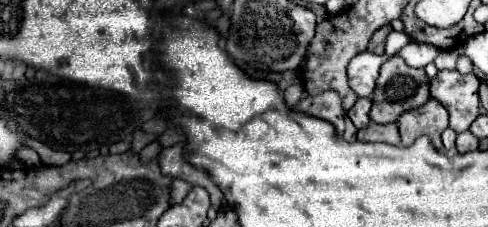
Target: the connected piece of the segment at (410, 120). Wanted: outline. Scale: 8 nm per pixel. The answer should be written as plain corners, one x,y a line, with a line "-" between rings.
428,100
424,106
398,118
402,146
410,146
414,144
416,138
428,136
432,140
432,146
444,152
444,146
440,140
440,134
444,128
448,128
448,112
436,100

